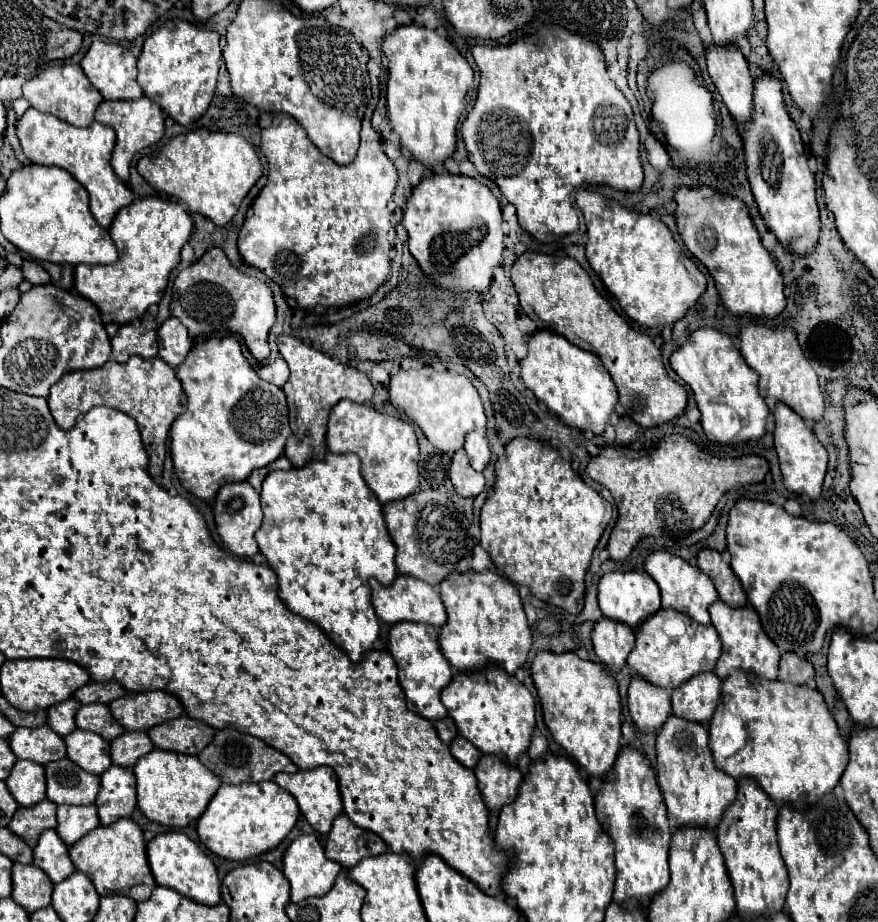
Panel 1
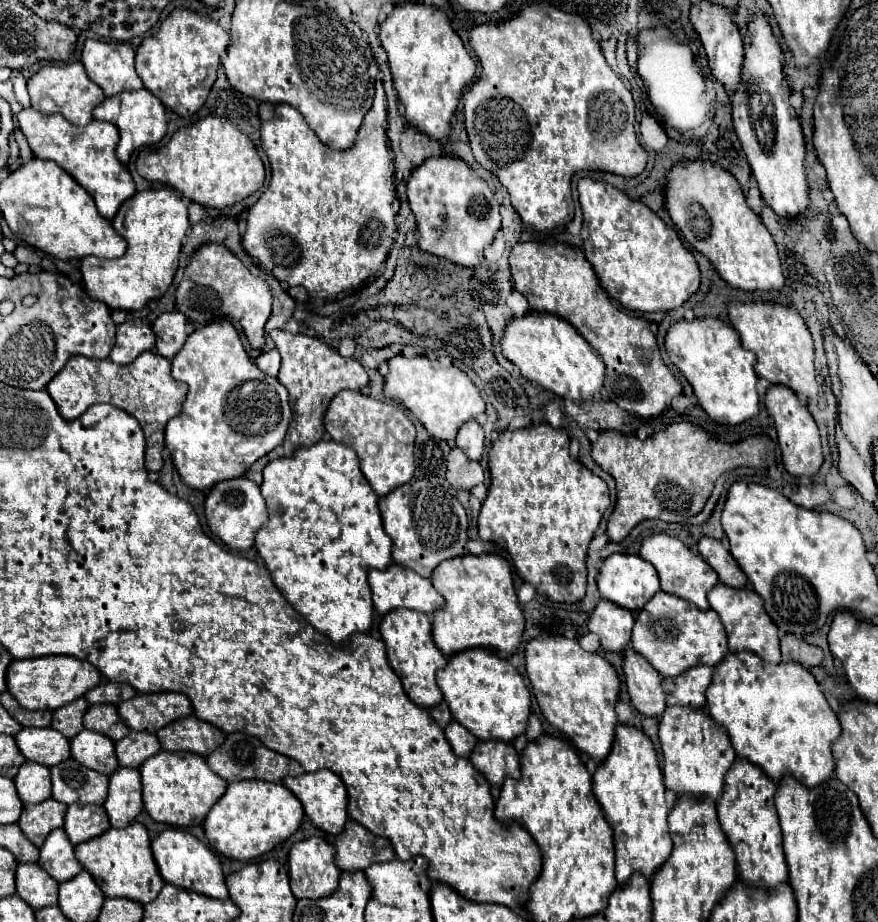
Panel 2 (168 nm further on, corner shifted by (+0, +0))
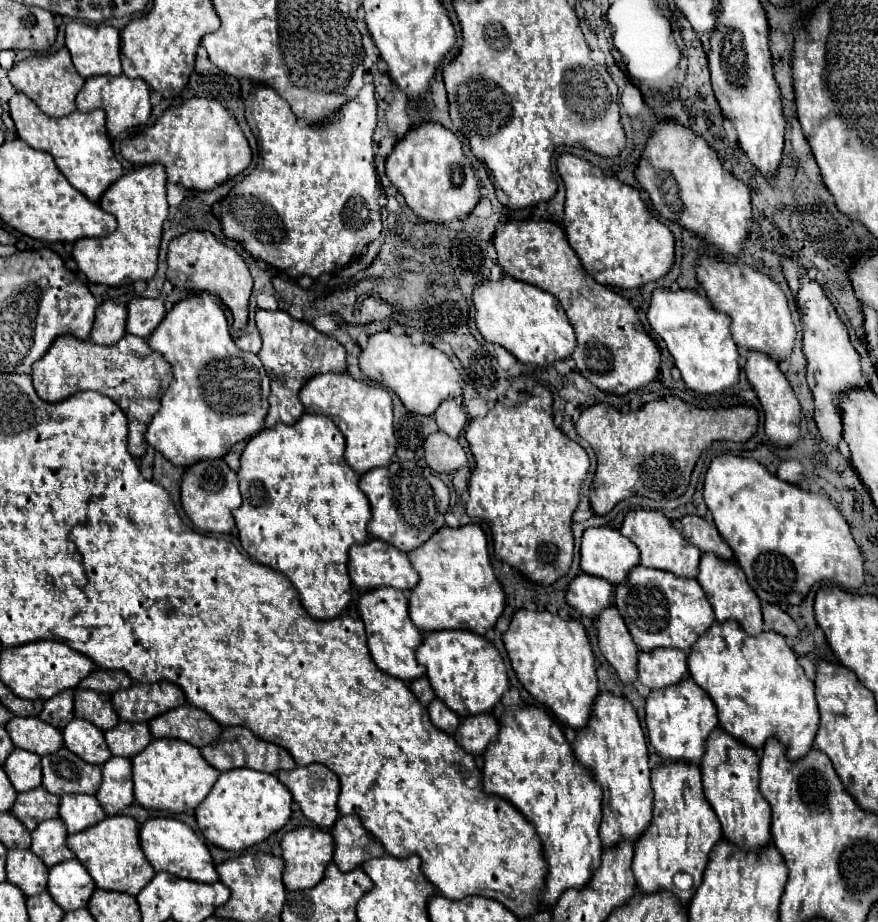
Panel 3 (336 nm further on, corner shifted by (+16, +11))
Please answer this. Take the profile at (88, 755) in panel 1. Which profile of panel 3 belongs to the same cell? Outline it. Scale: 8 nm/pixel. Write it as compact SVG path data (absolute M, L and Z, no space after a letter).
M74 718L68 722L62 734L64 734L64 744L70 748L70 752L80 756L84 762L102 766L110 758L104 732L96 728L92 722Z

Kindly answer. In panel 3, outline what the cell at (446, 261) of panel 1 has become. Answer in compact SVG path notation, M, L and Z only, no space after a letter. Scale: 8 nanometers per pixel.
M434 122L420 124L398 140L392 154L386 158L386 176L404 196L414 214L424 222L446 224L452 220L462 220L472 214L482 198L474 170L462 154L458 134Z

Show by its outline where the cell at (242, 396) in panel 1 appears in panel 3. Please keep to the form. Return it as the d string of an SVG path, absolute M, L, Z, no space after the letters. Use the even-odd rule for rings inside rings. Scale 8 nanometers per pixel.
M204 292L204 294L192 294L192 296L184 298L184 300L180 300L178 304L174 304L174 308L166 314L166 320L160 324L160 328L156 328L156 332L148 338L148 346L150 346L154 352L160 352L160 354L164 356L164 360L172 366L174 380L172 380L172 384L168 386L166 394L162 396L160 410L154 414L152 422L148 424L146 442L148 442L152 448L156 448L158 452L162 452L164 458L170 460L174 466L188 468L188 466L194 466L196 462L202 462L202 460L208 460L208 458L224 458L226 452L228 452L236 442L250 440L254 434L258 434L258 432L262 430L262 422L264 422L264 418L266 418L266 414L268 414L268 406L270 406L270 404L268 404L268 396L270 396L270 378L268 378L268 374L266 374L266 370L264 370L264 366L262 366L262 362L260 362L260 358L258 358L256 354L242 352L242 350L234 344L234 340L232 340L232 336L230 336L230 332L228 332L228 324L226 324L224 310L220 308L220 304L218 304L210 294L206 294L206 292ZM238 358L240 358L244 364L242 364L242 366L232 366L232 362L238 360Z

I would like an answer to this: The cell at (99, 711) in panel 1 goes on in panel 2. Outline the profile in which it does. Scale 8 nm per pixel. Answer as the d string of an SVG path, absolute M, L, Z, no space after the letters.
M108 703L90 705L90 709L84 715L84 729L98 731L110 737L112 741L120 741L130 733L130 729L124 725L124 721L116 711L116 705L108 705Z

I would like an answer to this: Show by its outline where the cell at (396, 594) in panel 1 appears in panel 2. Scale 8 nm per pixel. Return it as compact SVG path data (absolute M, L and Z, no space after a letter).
M390 563L384 571L378 569L370 569L368 571L368 583L372 589L372 601L378 613L386 615L392 609L414 609L414 611L422 611L422 613L434 613L436 609L440 609L444 605L442 595L434 589L434 585L430 583L430 579L418 575L416 571L408 569L408 567L400 567L398 563Z

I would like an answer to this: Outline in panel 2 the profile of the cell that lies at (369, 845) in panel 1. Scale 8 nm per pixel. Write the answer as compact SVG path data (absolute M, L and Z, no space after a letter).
M348 821L344 831L336 837L336 865L342 871L364 871L372 863L384 863L396 859L396 853L388 839L372 835L356 821Z

